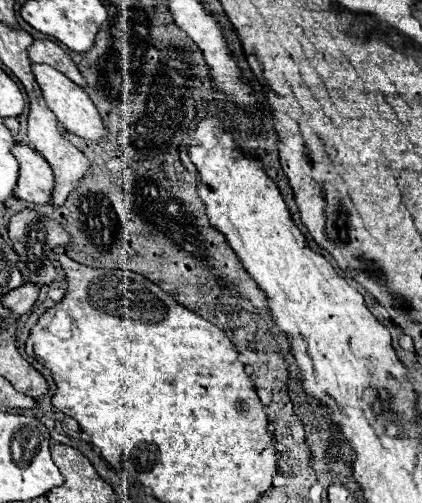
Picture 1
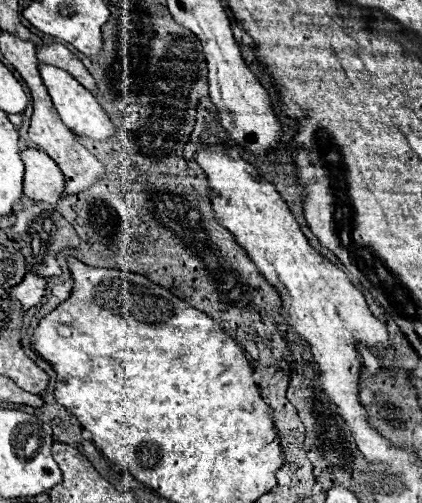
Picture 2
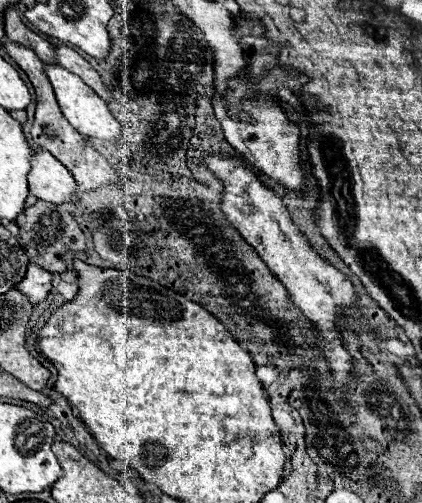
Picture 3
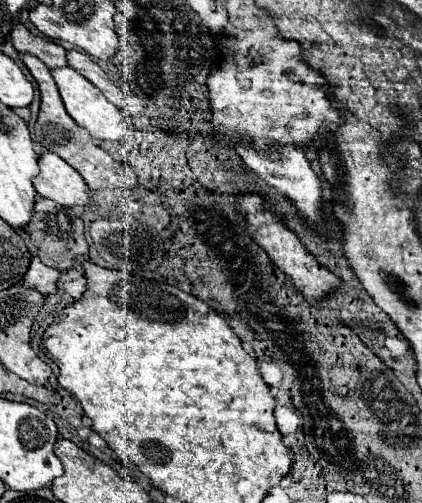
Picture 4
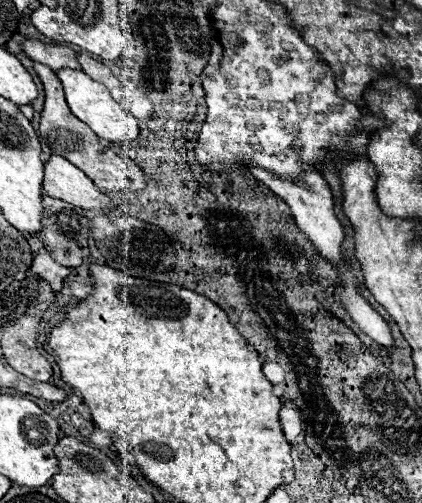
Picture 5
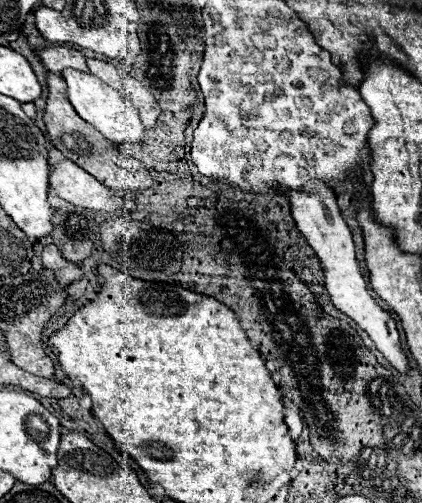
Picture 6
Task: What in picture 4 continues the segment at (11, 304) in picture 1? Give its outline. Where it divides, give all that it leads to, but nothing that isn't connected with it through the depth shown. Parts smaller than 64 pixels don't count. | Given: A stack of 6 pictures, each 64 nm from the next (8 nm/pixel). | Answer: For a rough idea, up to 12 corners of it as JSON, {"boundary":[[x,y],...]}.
{"boundary":[[38,256],[24,284],[42,294],[56,292],[62,270],[46,266]]}

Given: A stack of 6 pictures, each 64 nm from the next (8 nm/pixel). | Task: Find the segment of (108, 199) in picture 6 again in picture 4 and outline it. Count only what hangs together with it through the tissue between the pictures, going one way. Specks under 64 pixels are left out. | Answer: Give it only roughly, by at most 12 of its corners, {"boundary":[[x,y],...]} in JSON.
{"boundary":[[60,156],[38,160],[34,186],[64,206],[94,200],[82,176]]}

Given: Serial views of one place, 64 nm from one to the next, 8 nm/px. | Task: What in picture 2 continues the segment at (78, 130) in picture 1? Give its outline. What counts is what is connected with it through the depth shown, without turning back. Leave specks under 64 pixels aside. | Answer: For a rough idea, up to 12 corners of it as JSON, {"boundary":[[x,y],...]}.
{"boundary":[[40,64],[62,122],[108,140],[116,126],[66,70]]}

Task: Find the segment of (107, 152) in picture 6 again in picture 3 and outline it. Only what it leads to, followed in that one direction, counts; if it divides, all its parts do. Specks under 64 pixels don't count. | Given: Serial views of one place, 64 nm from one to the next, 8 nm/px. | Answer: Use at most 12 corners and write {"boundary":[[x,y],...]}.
{"boundary":[[6,42],[36,92],[32,140],[88,192],[120,180],[68,124],[42,60]]}

